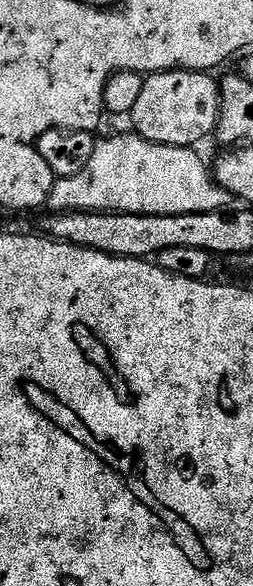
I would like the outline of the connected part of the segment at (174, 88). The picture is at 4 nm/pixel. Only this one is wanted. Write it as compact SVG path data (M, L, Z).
M153 72L144 76L142 95L130 113L135 135L162 146L196 148L216 130L220 117L220 86L206 72Z

